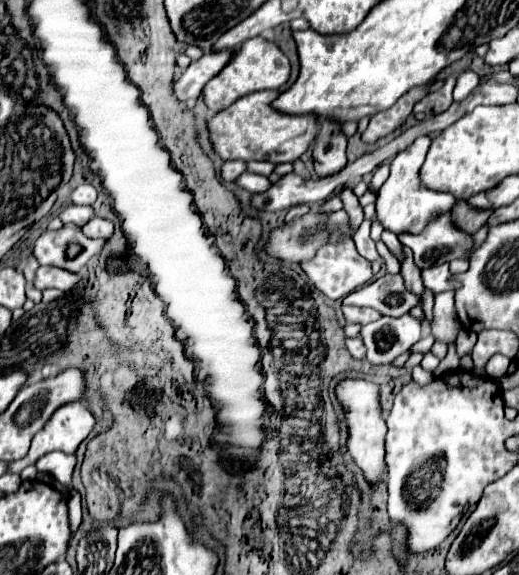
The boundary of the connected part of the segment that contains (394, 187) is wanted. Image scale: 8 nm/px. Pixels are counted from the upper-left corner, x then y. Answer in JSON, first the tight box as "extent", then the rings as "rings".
{"extent":[377,135,457,235],"rings":[[[425,135],[415,139],[413,145],[401,151],[391,161],[391,175],[377,193],[377,221],[383,225],[383,229],[395,235],[421,233],[429,221],[433,221],[437,215],[449,213],[453,209],[453,203],[457,203],[457,199],[449,193],[435,193],[419,185],[419,169],[425,161],[429,145],[431,145],[431,139]]]}

